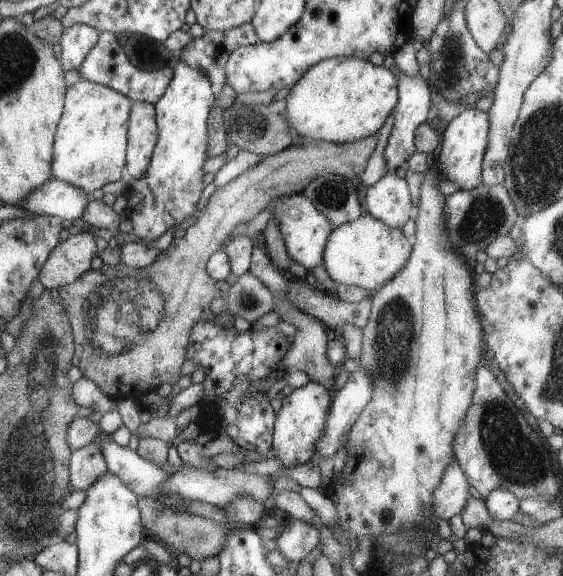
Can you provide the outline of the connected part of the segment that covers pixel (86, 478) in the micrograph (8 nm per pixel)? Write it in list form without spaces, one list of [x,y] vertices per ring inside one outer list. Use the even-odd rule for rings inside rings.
[[[93,440],[77,449],[71,458],[71,487],[79,491],[87,490],[107,471],[107,461],[101,453],[101,447]]]

